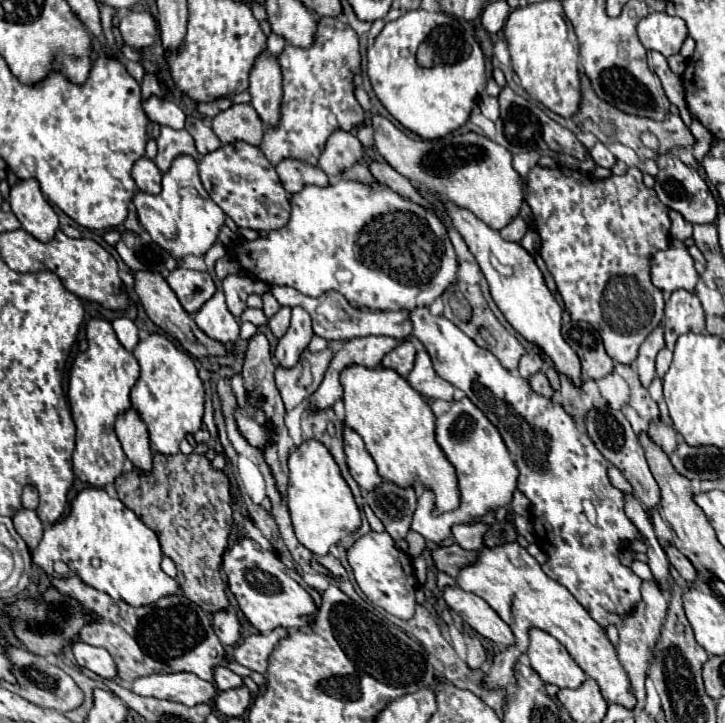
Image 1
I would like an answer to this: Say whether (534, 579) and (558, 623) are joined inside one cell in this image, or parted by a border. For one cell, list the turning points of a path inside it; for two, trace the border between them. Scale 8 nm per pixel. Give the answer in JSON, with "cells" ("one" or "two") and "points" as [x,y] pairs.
{"cells":"one","points":[[548,594]]}

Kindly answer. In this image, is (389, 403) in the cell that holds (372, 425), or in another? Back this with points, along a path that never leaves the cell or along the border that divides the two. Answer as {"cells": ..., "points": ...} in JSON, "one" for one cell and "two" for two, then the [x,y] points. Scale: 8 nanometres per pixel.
{"cells":"one","points":[[379,414]]}

